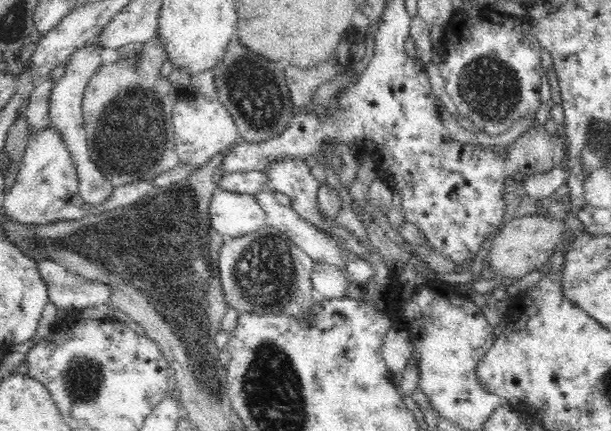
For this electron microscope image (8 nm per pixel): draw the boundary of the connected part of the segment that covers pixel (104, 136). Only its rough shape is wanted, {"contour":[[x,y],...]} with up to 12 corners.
{"contour":[[161,36],[100,66],[82,113],[114,188],[175,169]]}

